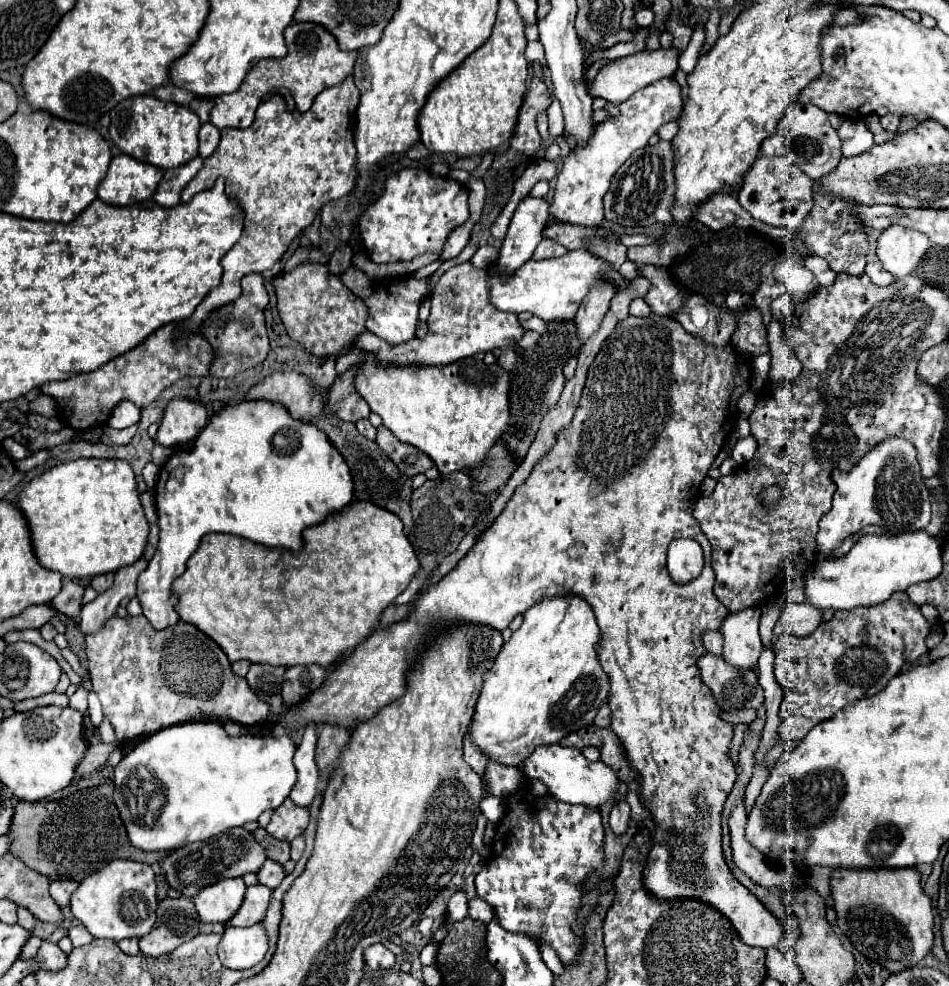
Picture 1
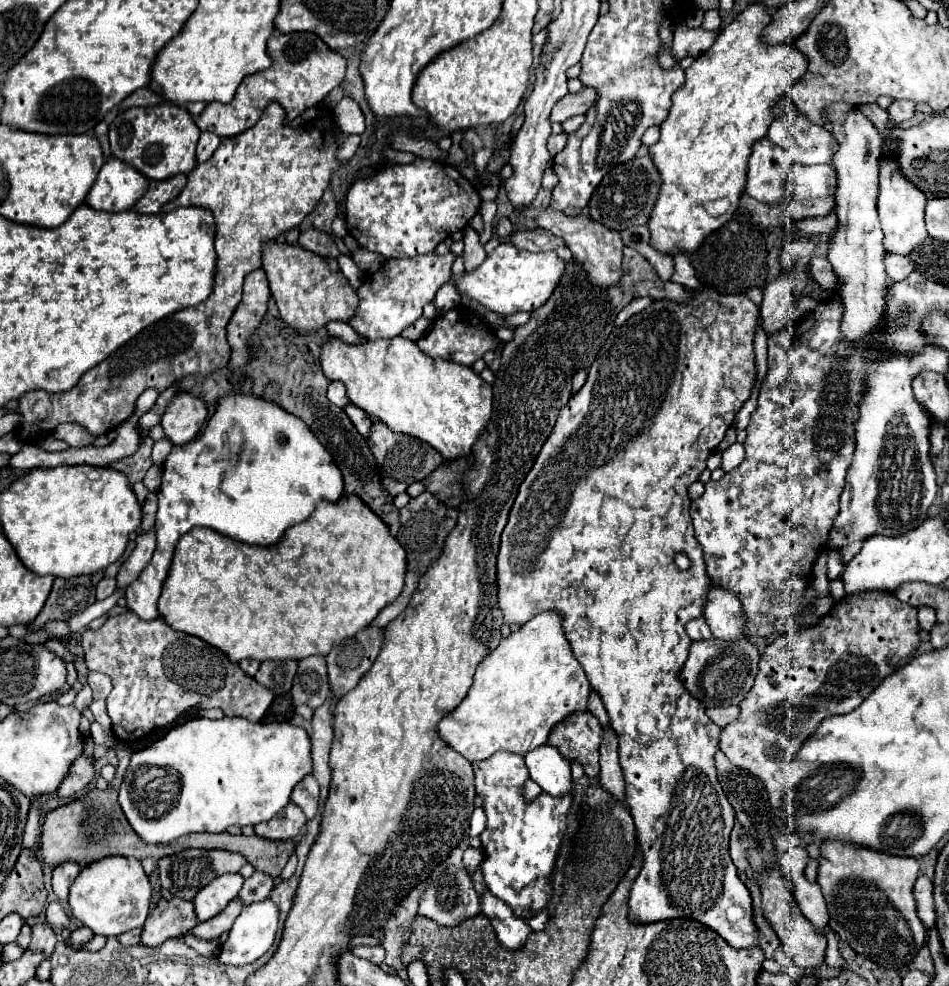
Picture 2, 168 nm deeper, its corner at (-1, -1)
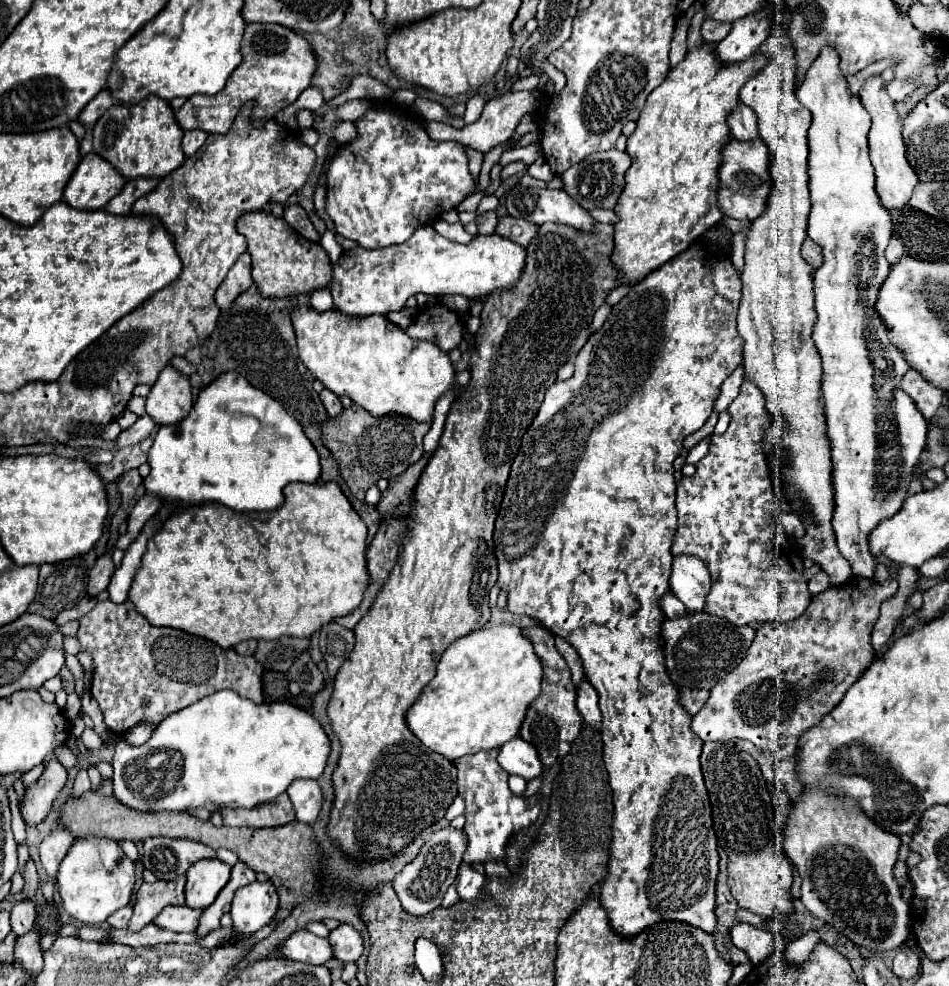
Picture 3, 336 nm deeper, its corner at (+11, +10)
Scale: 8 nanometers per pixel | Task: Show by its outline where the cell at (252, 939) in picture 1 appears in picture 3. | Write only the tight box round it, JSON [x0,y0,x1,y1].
[232,882,280,934]

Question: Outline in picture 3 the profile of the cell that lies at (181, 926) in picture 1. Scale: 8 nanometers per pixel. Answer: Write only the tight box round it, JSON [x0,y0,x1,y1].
[128,876,184,932]

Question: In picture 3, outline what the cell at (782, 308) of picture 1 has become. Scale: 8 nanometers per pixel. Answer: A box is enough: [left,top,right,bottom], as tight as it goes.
[796,46,926,578]

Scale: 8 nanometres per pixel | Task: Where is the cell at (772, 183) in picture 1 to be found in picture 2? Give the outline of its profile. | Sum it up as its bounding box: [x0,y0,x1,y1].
[746,137,792,207]

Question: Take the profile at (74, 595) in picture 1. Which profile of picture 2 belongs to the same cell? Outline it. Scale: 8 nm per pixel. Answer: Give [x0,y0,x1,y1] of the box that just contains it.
[30,575,96,631]

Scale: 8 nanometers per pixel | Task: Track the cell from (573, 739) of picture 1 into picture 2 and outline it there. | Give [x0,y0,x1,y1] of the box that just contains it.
[548,711,602,777]

